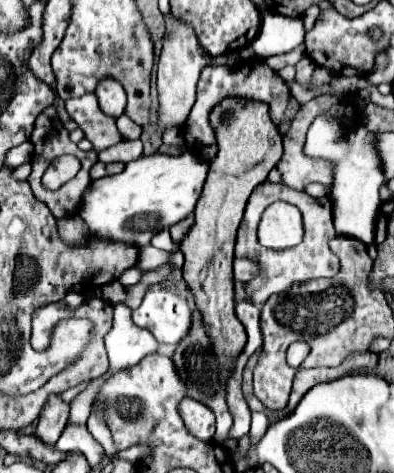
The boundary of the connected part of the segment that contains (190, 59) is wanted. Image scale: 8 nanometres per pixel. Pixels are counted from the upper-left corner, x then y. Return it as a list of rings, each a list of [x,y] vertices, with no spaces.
[[[171,16],[165,22],[165,28],[167,28],[167,34],[165,34],[161,58],[159,58],[159,64],[157,64],[157,92],[159,92],[157,128],[161,132],[165,132],[169,128],[179,128],[179,126],[185,124],[185,120],[191,112],[191,106],[195,104],[195,90],[197,90],[197,80],[199,80],[201,68],[205,68],[209,62],[225,64],[230,59],[238,58],[237,53],[227,53],[207,60],[193,28],[179,22],[175,16]]]

